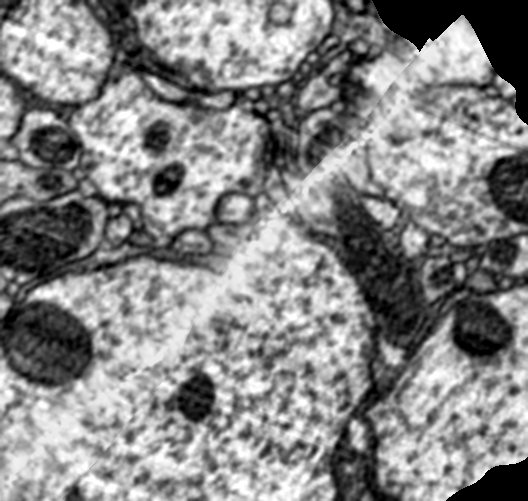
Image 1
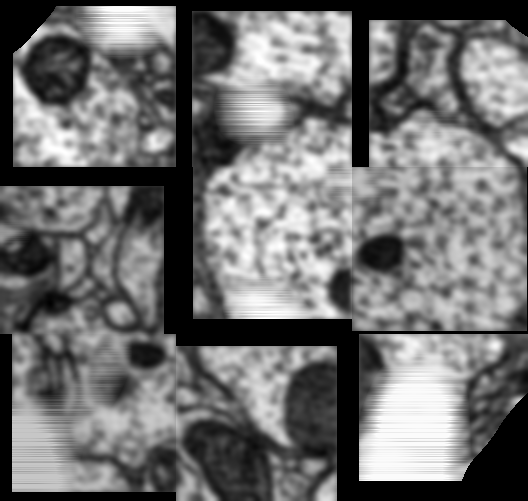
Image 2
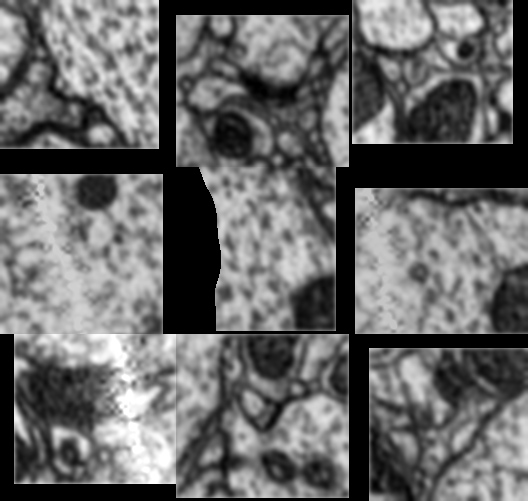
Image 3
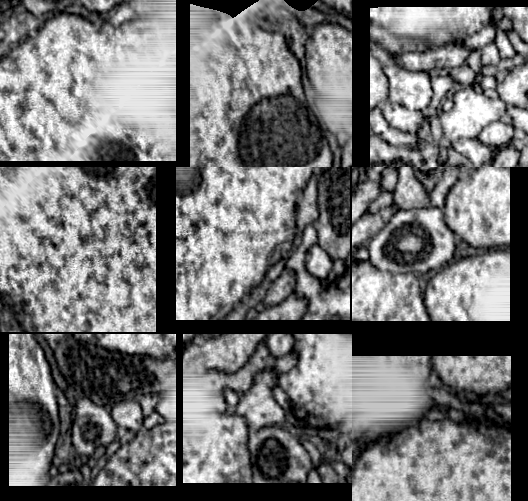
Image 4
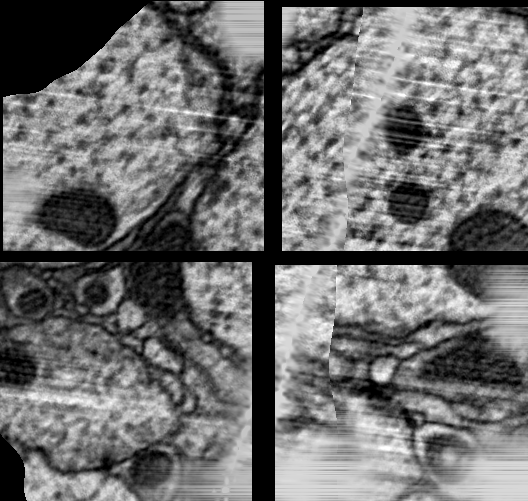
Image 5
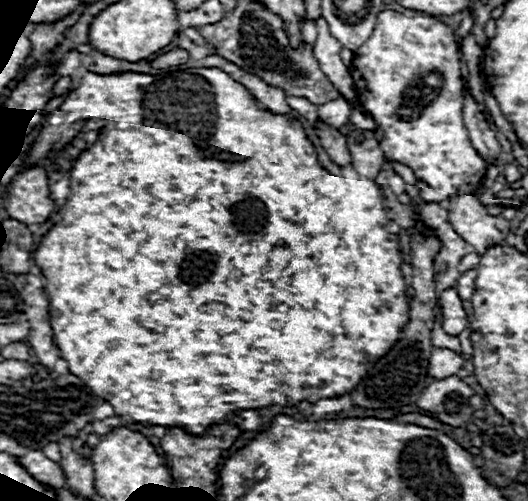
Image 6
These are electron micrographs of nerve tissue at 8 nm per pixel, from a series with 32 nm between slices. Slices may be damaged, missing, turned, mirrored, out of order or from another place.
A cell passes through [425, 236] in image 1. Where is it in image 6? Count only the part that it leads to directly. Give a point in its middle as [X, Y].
[444, 362]

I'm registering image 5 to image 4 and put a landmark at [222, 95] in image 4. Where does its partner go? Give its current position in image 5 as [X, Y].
[506, 183]

